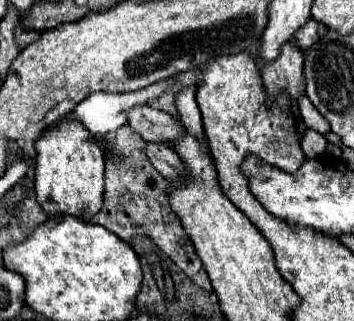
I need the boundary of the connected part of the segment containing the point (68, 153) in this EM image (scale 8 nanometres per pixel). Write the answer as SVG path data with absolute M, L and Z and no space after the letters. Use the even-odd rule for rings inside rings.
M63 118L57 128L45 130L45 134L35 142L35 150L35 194L41 208L53 218L69 214L89 220L95 216L103 206L105 158L91 132L77 122Z

